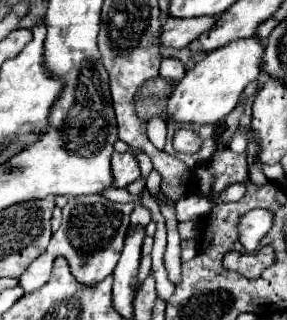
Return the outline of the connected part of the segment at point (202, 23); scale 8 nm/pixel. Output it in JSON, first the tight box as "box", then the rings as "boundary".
{"box":[162,17,216,47],"boundary":[[[198,17],[198,19],[166,19],[162,23],[162,47],[186,47],[198,33],[208,31],[214,25],[216,17]]]}

